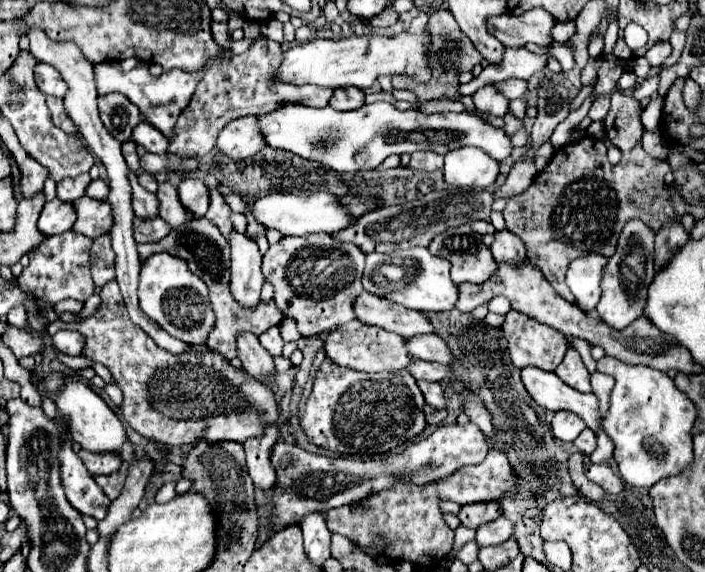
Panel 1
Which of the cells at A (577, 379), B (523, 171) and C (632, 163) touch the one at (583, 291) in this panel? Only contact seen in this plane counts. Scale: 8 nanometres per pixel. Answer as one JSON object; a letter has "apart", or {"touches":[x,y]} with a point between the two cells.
{"A":"apart","B":"apart","C":{"touches":[568,267]}}

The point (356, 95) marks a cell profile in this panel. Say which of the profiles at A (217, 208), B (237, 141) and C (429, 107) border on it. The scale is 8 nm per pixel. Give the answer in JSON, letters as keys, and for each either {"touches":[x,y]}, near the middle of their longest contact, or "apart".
{"A":"apart","B":"apart","C":"apart"}

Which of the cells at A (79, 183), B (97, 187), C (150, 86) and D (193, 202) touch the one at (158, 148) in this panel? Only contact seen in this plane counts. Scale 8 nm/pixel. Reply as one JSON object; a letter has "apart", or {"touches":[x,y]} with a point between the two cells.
{"A":"apart","B":"apart","C":{"touches":[155,128]},"D":"apart"}

